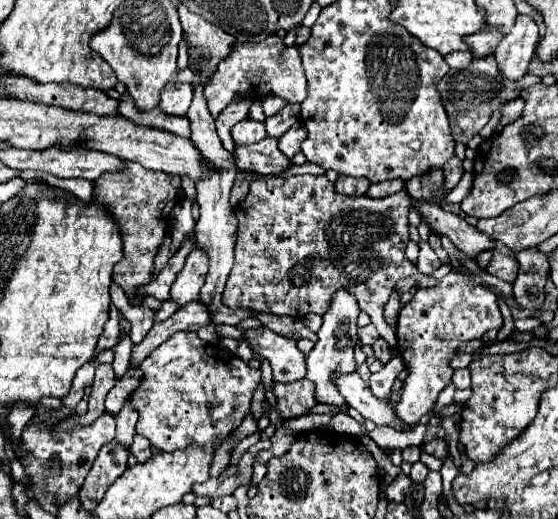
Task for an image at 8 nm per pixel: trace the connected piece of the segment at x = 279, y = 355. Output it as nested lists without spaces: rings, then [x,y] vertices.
[[[269,327],[243,329],[241,333],[253,353],[271,363],[273,381],[291,383],[305,377],[305,355],[297,349],[295,339],[281,337]]]

